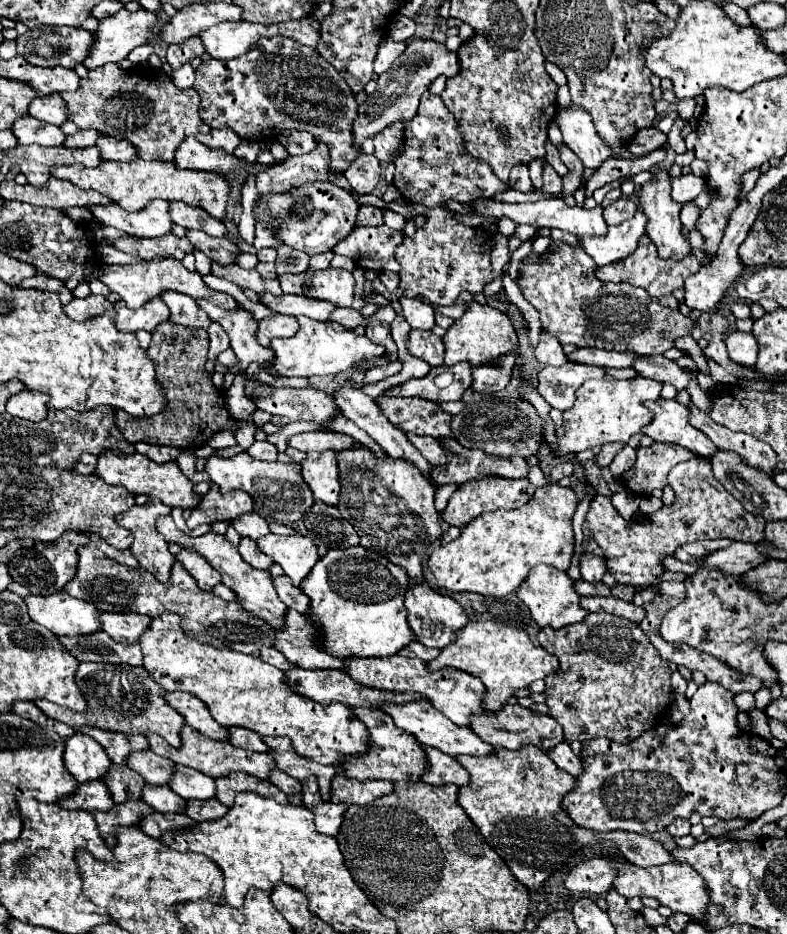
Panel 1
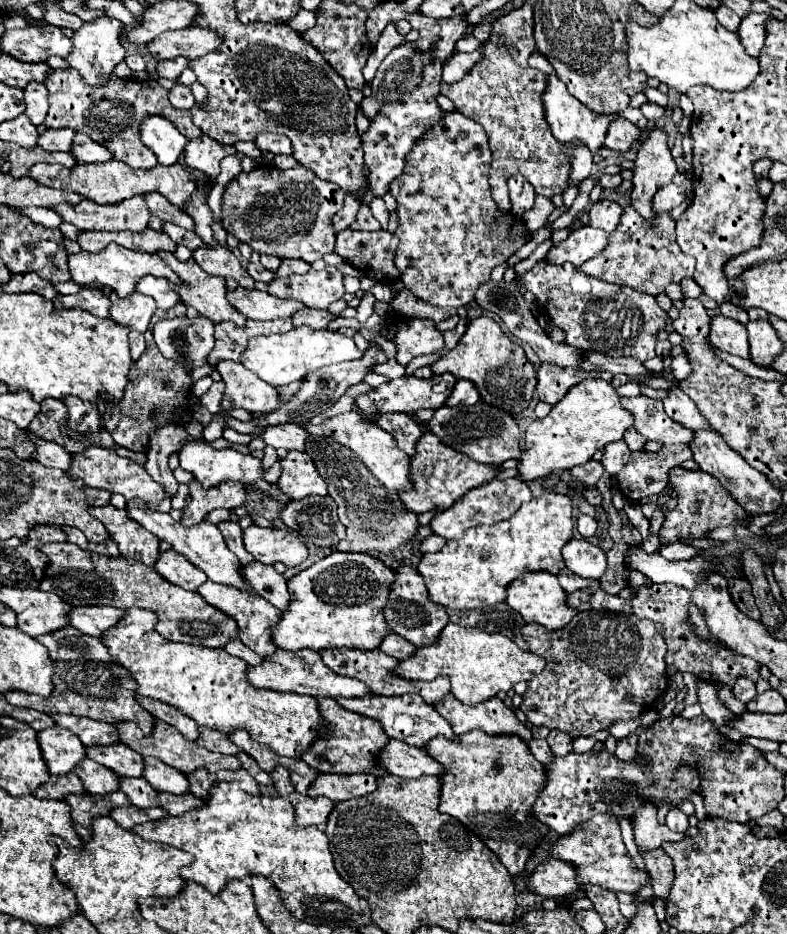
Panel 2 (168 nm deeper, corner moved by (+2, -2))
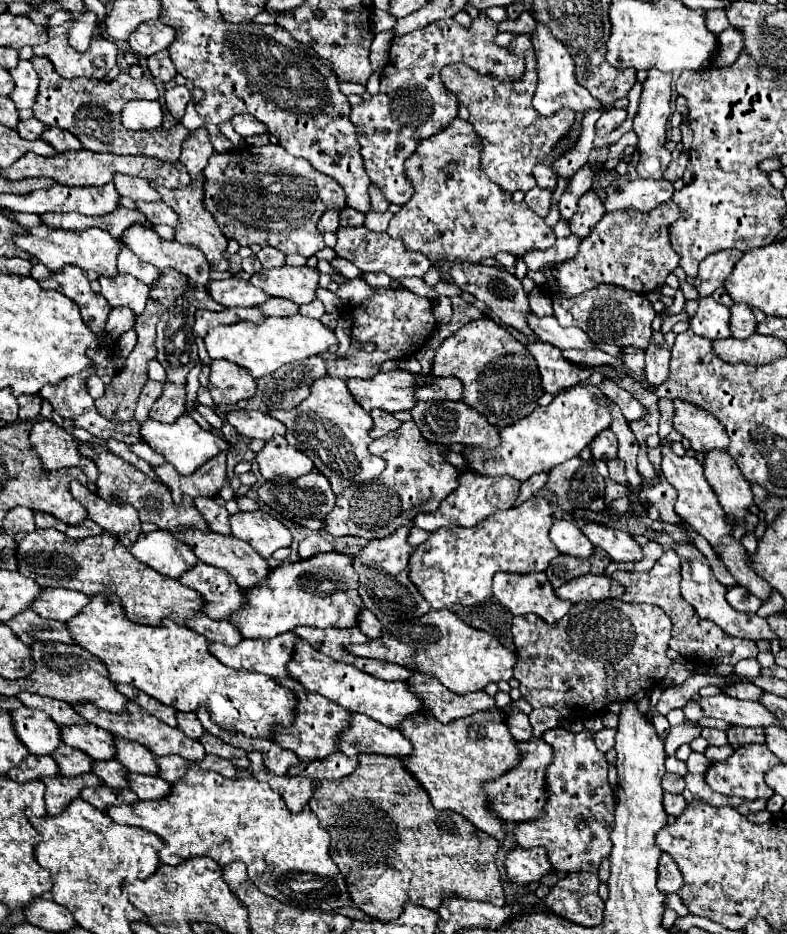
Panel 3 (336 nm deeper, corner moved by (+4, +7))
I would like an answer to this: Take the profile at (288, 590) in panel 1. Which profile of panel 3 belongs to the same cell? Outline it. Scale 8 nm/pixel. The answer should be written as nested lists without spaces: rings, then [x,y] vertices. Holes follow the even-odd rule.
[[[182,530],[176,534],[176,538],[186,542],[202,562],[228,570],[242,590],[250,590],[252,586],[260,586],[260,582],[264,582],[264,578],[268,578],[268,574],[270,574],[268,562],[260,554],[256,554],[248,542],[242,542],[234,536],[222,536],[216,532],[204,534],[200,530]]]

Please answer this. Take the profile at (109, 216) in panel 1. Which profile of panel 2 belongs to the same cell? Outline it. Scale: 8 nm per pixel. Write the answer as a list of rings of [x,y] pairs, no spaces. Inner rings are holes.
[[[130,197],[114,205],[98,205],[84,199],[78,205],[60,203],[54,211],[80,231],[142,231],[150,219],[150,211],[146,211],[140,197]]]

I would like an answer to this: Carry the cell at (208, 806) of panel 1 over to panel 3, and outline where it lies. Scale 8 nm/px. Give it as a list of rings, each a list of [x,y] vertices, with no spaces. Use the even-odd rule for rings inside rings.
[[[128,774],[128,782],[140,800],[164,800],[172,792],[172,784],[156,776]]]

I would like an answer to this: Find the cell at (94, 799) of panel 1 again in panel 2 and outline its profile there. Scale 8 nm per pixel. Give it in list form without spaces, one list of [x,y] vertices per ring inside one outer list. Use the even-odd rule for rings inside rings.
[[[72,773],[54,777],[50,783],[44,783],[42,787],[38,787],[32,795],[44,797],[44,799],[64,799],[64,795],[68,795],[68,793],[76,793],[76,795],[84,793],[82,781]]]

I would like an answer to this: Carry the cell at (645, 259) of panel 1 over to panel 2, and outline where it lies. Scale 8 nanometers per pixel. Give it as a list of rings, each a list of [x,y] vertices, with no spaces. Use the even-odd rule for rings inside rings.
[[[628,205],[622,211],[616,231],[608,237],[606,249],[594,259],[588,259],[578,269],[590,277],[616,285],[626,285],[640,293],[648,293],[656,297],[664,293],[666,285],[680,283],[684,277],[692,277],[694,259],[680,251],[674,233],[674,219],[668,211],[656,215],[654,221],[648,223],[642,215],[638,215],[638,211],[634,211],[632,205]]]

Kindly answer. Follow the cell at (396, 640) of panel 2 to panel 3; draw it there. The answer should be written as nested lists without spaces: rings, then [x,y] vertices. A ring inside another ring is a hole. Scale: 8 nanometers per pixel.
[[[362,610],[360,612],[360,616],[358,616],[358,628],[368,638],[380,638],[380,634],[382,634],[382,624],[380,624],[380,620],[370,610]]]

